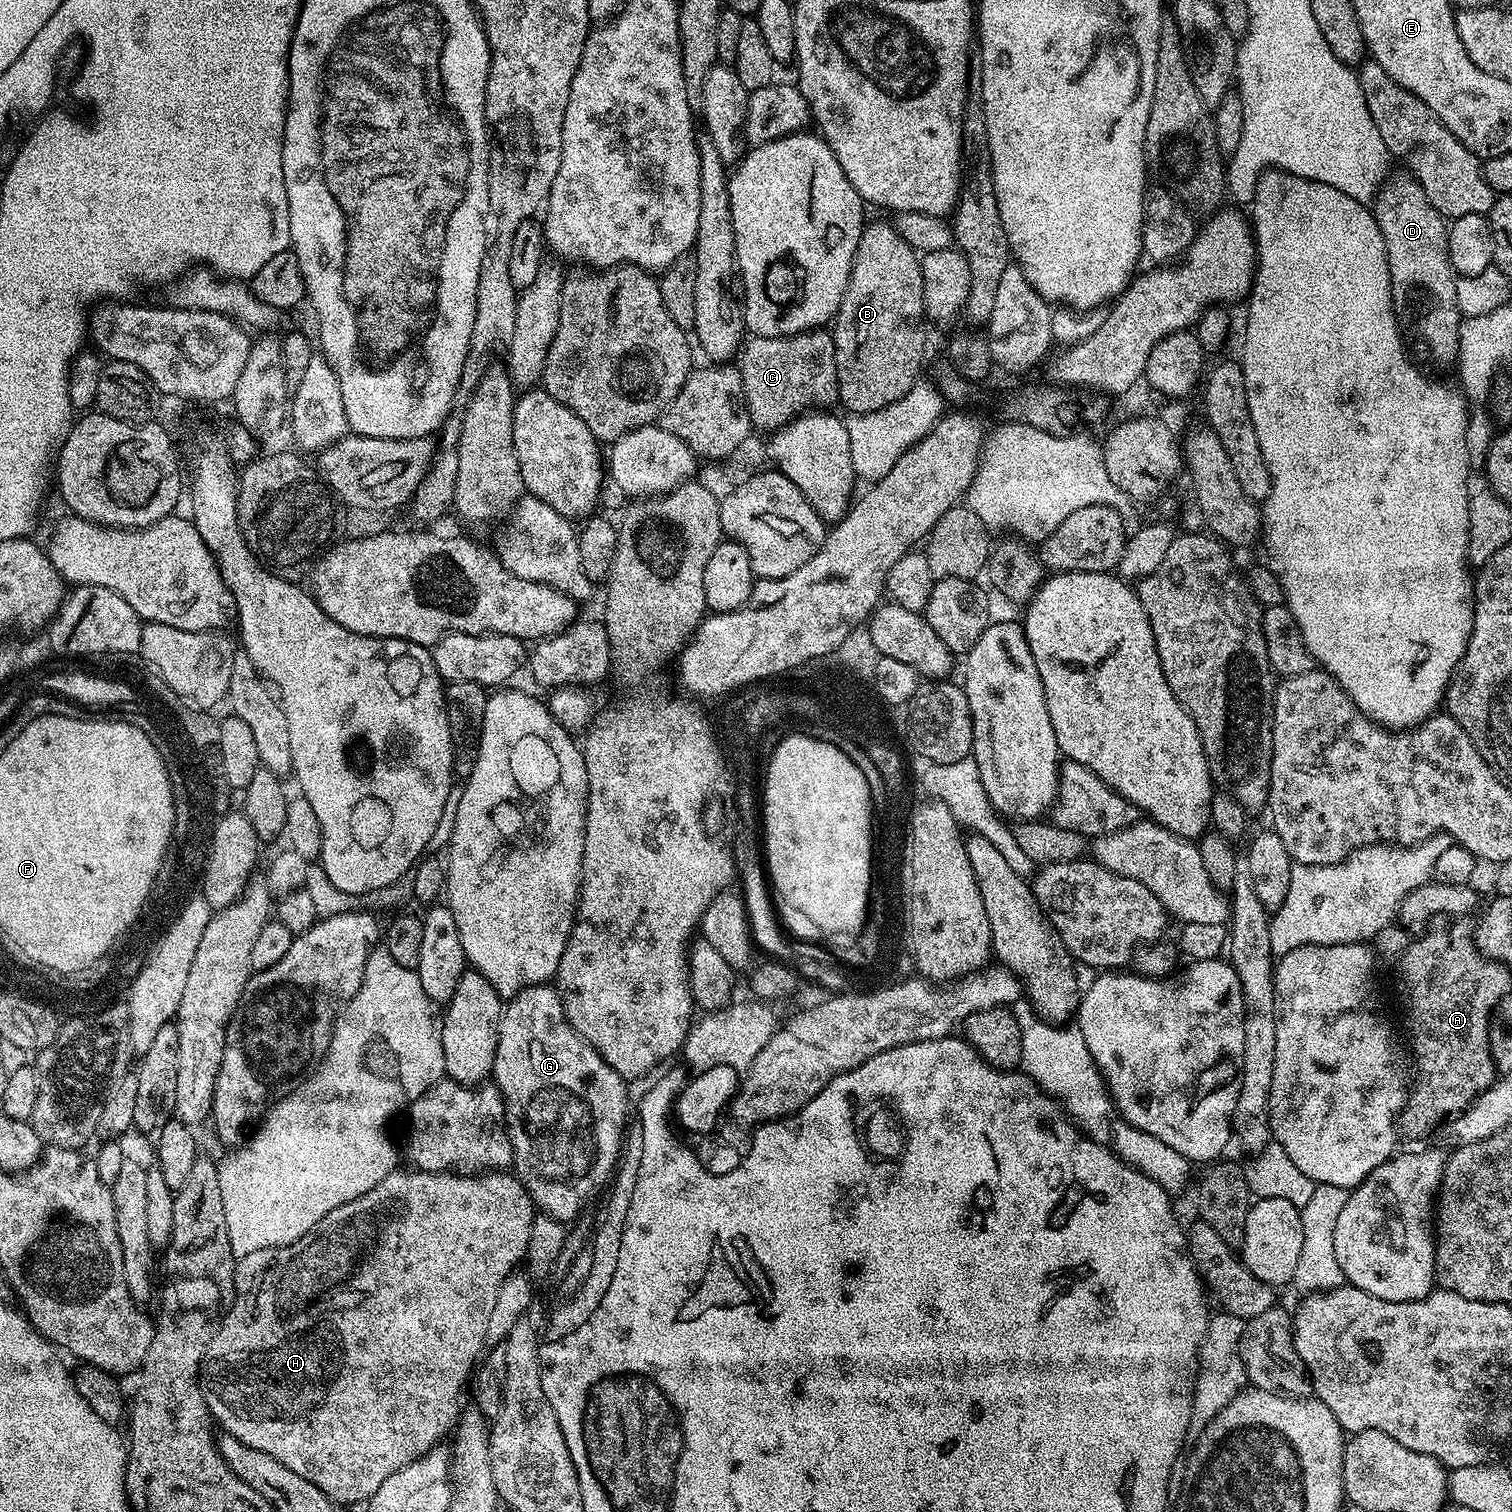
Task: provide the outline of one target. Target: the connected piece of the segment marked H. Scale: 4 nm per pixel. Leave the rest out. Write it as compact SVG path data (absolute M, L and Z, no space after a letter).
M397 1170L391 1172L389 1176L382 1178L382 1182L378 1182L378 1186L374 1186L374 1190L362 1194L362 1198L354 1198L354 1202L346 1202L342 1206L330 1210L330 1214L326 1214L326 1218L322 1218L322 1222L318 1222L318 1226L314 1226L314 1230L307 1232L298 1242L287 1244L285 1248L254 1250L254 1254L239 1257L236 1261L236 1294L232 1298L232 1307L225 1311L224 1321L221 1322L218 1334L214 1338L214 1342L210 1342L208 1354L202 1361L204 1401L208 1403L208 1411L211 1412L213 1421L219 1427L221 1424L222 1427L220 1428L225 1433L233 1435L234 1438L238 1438L239 1442L254 1447L256 1450L262 1450L265 1454L270 1454L278 1462L282 1462L282 1465L286 1466L287 1469L294 1470L295 1473L318 1486L323 1494L328 1495L337 1505L363 1505L374 1494L374 1490L378 1490L378 1486L382 1486L382 1482L386 1482L386 1478L390 1478L390 1474L394 1474L394 1470L402 1470L402 1466L410 1466L410 1462L422 1458L422 1454L426 1454L432 1448L437 1447L443 1441L440 1439L444 1435L447 1437L453 1431L462 1411L462 1403L460 1404L459 1400L460 1391L463 1388L465 1391L466 1385L469 1383L470 1377L473 1375L474 1369L477 1367L478 1361L486 1348L486 1326L490 1323L491 1312L494 1311L494 1298L498 1298L498 1290L505 1278L510 1273L517 1271L518 1265L525 1259L531 1224L538 1215L538 1209L532 1202L532 1195L528 1193L528 1189L511 1171L488 1170L483 1174L407 1171Z

